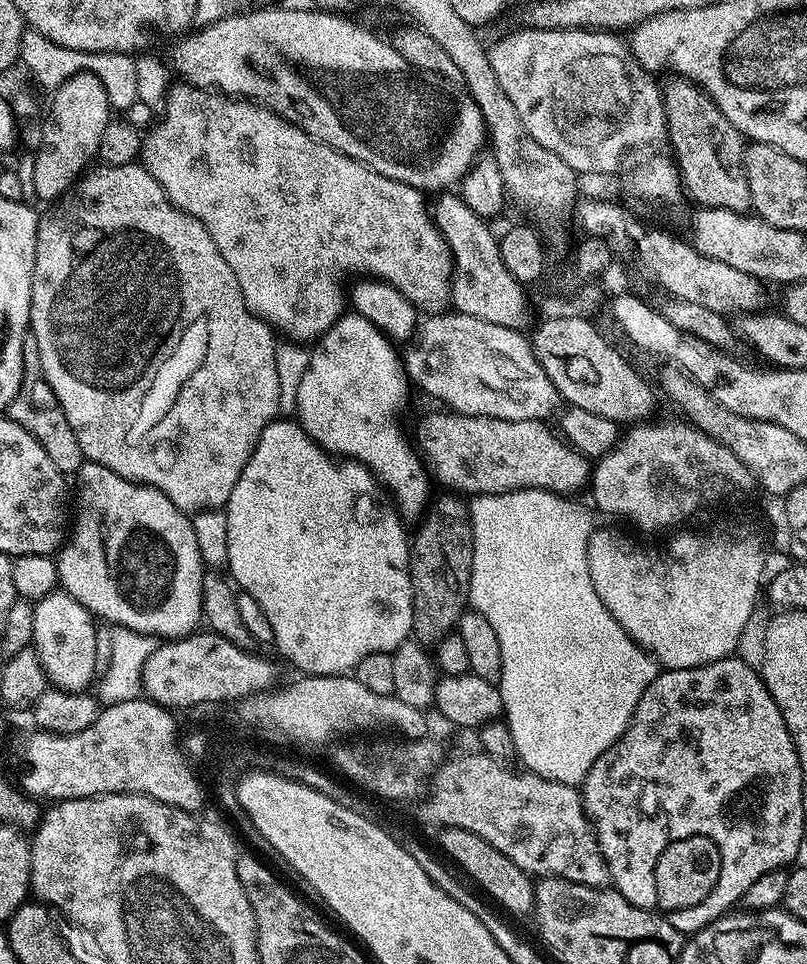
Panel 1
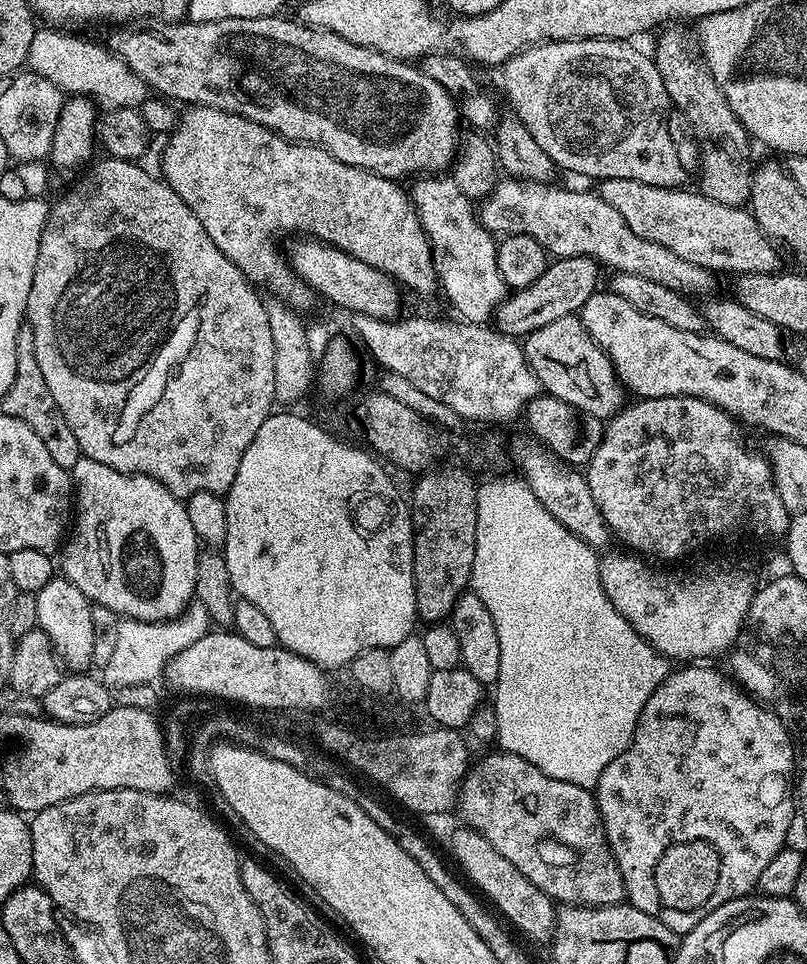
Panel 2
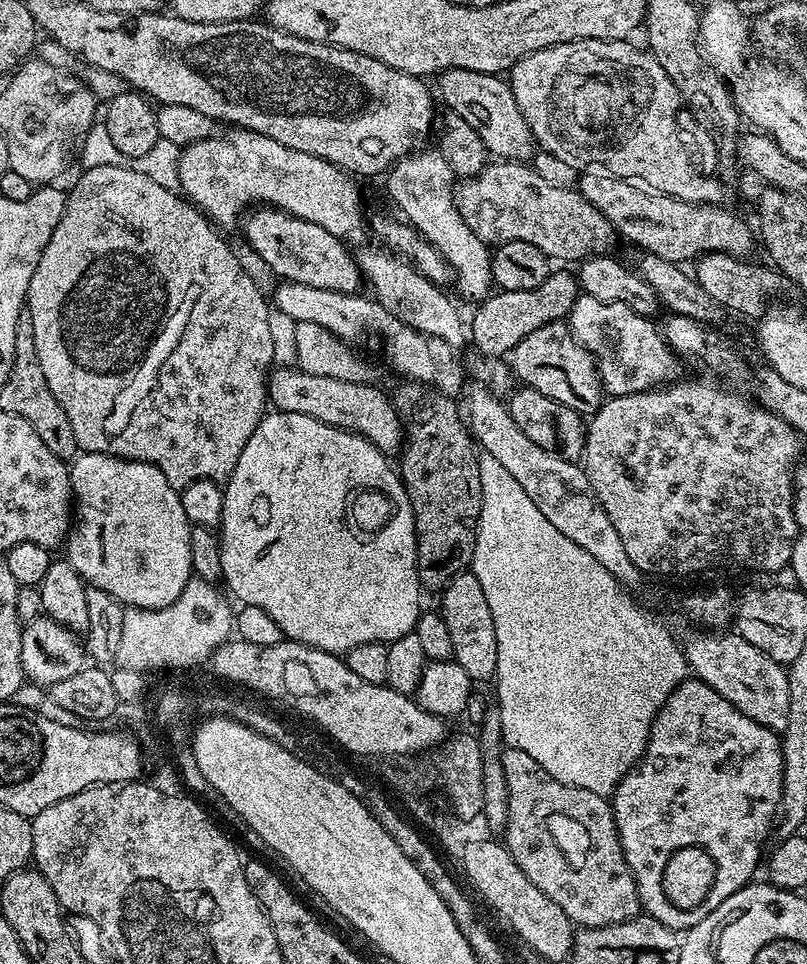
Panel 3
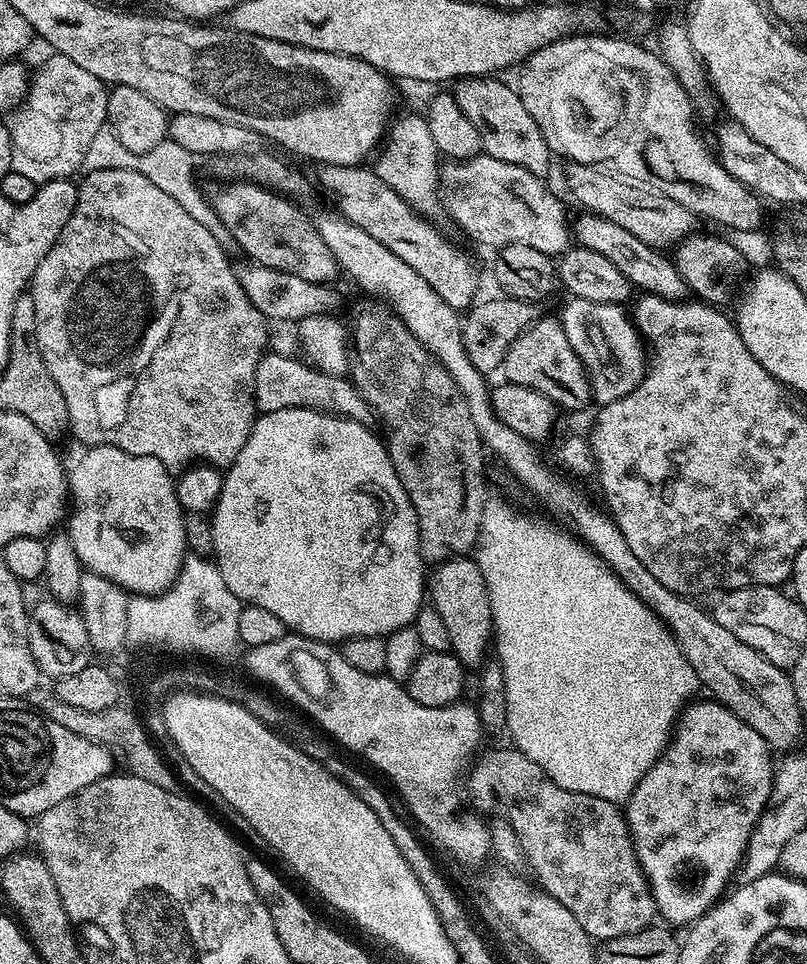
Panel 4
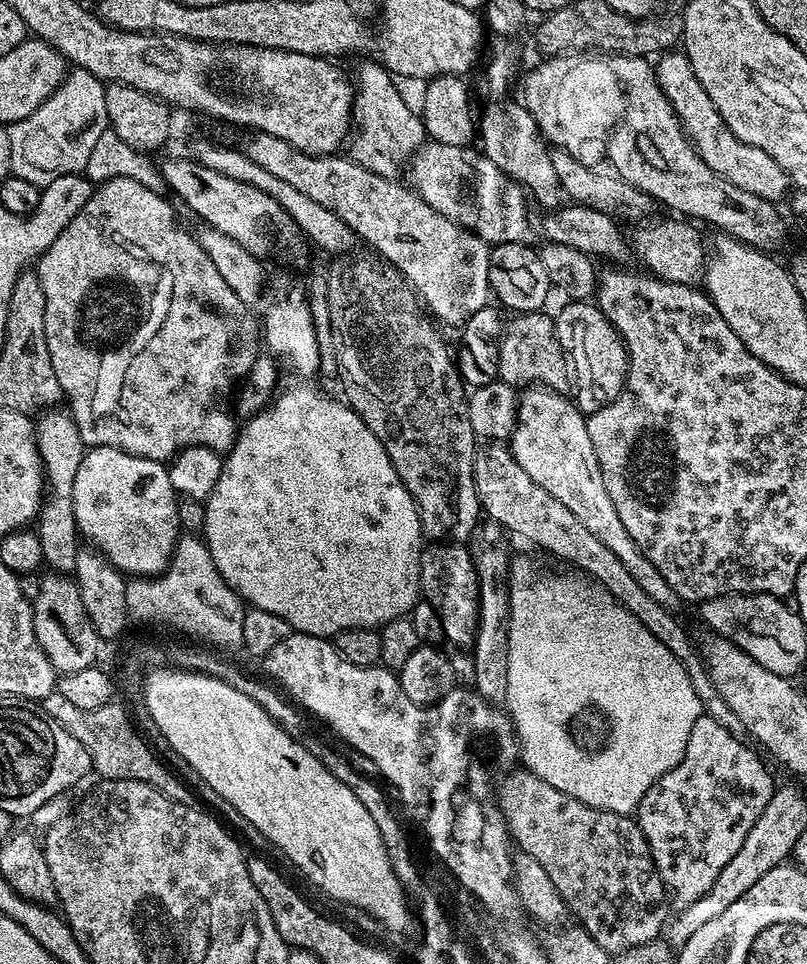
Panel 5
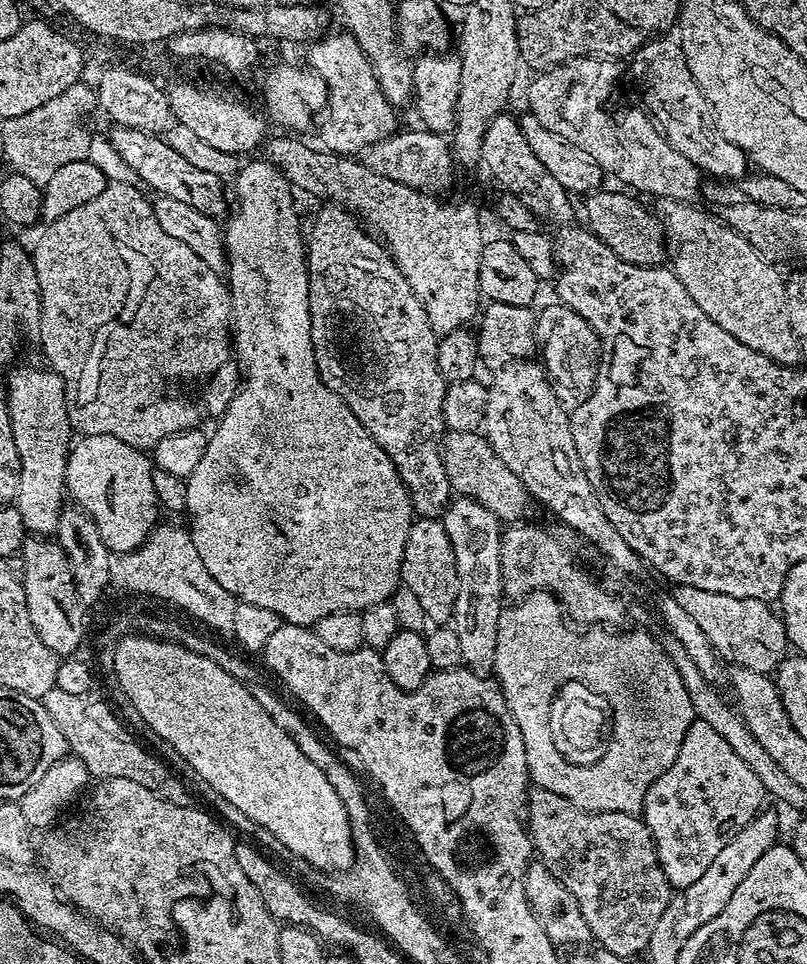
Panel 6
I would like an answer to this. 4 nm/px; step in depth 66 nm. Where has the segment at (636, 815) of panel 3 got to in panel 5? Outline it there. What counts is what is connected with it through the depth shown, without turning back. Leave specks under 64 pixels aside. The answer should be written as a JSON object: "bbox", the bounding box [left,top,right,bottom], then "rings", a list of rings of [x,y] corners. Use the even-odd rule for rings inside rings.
{"bbox":[638,714,774,905],"rings":[[[701,714],[698,722],[694,722],[694,730],[686,742],[682,762],[662,774],[662,778],[658,778],[642,798],[638,809],[640,829],[650,846],[664,887],[675,899],[676,896],[680,899],[681,905],[702,898],[706,890],[714,886],[718,874],[722,874],[722,866],[726,866],[726,862],[730,862],[730,858],[742,850],[742,842],[746,842],[750,826],[758,822],[762,810],[766,810],[766,802],[770,802],[774,791],[772,776],[760,761],[761,753],[752,748],[746,748],[738,737],[732,736],[726,725],[719,724],[708,714]]]}

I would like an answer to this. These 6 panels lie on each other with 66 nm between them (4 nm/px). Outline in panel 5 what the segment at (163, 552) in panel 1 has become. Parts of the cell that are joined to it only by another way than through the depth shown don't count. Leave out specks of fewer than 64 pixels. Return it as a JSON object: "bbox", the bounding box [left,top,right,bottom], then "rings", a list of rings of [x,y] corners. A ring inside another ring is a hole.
{"bbox":[72,447,180,578],"rings":[[[89,447],[78,466],[78,474],[74,474],[72,501],[76,531],[119,572],[132,578],[151,578],[168,567],[176,548],[180,522],[178,497],[170,486],[167,467],[161,461],[135,456],[117,448]]]}

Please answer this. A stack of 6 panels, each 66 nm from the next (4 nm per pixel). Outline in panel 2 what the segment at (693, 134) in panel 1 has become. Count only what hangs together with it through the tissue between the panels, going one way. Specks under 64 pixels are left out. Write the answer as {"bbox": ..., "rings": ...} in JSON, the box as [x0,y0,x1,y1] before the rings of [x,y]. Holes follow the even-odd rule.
{"bbox":[654,26,752,208],"rings":[[[668,26],[656,40],[654,59],[658,74],[666,86],[671,107],[684,115],[700,143],[700,184],[698,190],[714,202],[735,208],[747,205],[752,195],[752,148],[750,137],[742,122],[730,110],[730,102],[722,94],[720,84],[710,74],[694,47],[693,37],[680,26]]]}

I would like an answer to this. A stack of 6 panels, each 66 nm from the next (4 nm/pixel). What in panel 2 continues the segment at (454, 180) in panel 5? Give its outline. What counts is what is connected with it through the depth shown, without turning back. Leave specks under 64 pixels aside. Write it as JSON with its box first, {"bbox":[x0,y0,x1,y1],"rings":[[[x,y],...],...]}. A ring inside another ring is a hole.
{"bbox":[478,179,717,298],"rings":[[[497,179],[491,192],[478,204],[482,226],[500,238],[526,234],[556,258],[588,256],[605,269],[612,268],[613,273],[642,274],[642,278],[650,278],[650,282],[658,282],[688,298],[704,298],[715,293],[712,291],[716,288],[717,277],[713,273],[702,266],[694,266],[694,262],[686,262],[686,258],[678,258],[666,250],[666,246],[658,246],[658,242],[638,238],[638,234],[622,222],[622,214],[595,191],[571,192],[554,185],[535,180]]]}

